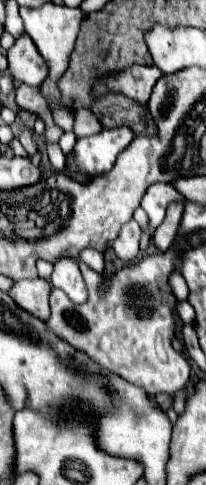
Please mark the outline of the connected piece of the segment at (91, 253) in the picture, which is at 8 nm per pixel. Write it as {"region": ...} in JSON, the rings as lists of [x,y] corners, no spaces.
{"region":[[[85,248],[81,254],[79,254],[79,260],[85,262],[89,268],[97,270],[97,272],[103,272],[103,254],[97,252],[97,250],[91,250],[91,248]]]}

